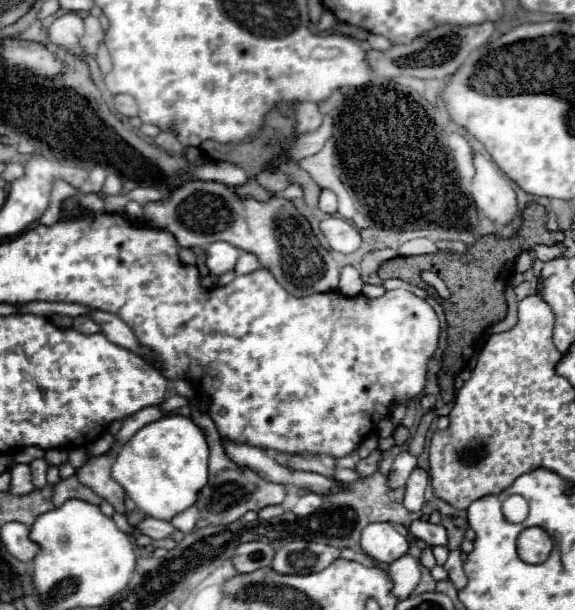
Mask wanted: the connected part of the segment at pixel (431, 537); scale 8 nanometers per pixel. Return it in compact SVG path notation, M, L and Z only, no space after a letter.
M416 520L410 524L410 532L422 538L428 546L448 546L448 532L442 524L432 524L428 520Z

